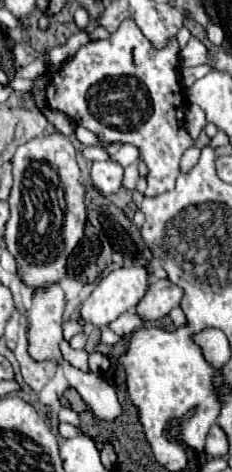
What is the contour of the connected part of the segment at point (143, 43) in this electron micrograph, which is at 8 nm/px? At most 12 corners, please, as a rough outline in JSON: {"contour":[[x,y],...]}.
{"contour":[[127,19],[47,85],[101,145],[137,147],[147,197],[195,145],[177,37]]}

